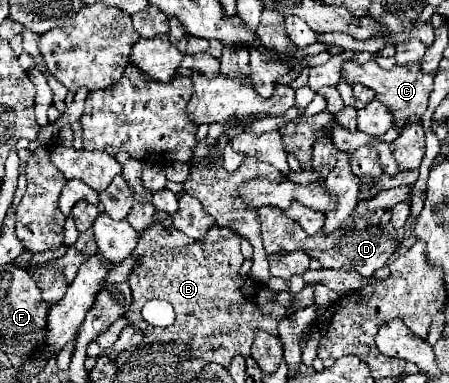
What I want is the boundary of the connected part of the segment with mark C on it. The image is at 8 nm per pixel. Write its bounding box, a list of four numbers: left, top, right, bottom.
[341,59,433,131]

